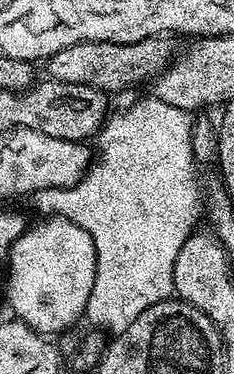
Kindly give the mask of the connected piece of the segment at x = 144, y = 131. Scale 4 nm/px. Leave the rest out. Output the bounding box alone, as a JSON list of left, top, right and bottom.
[36,97,202,336]

